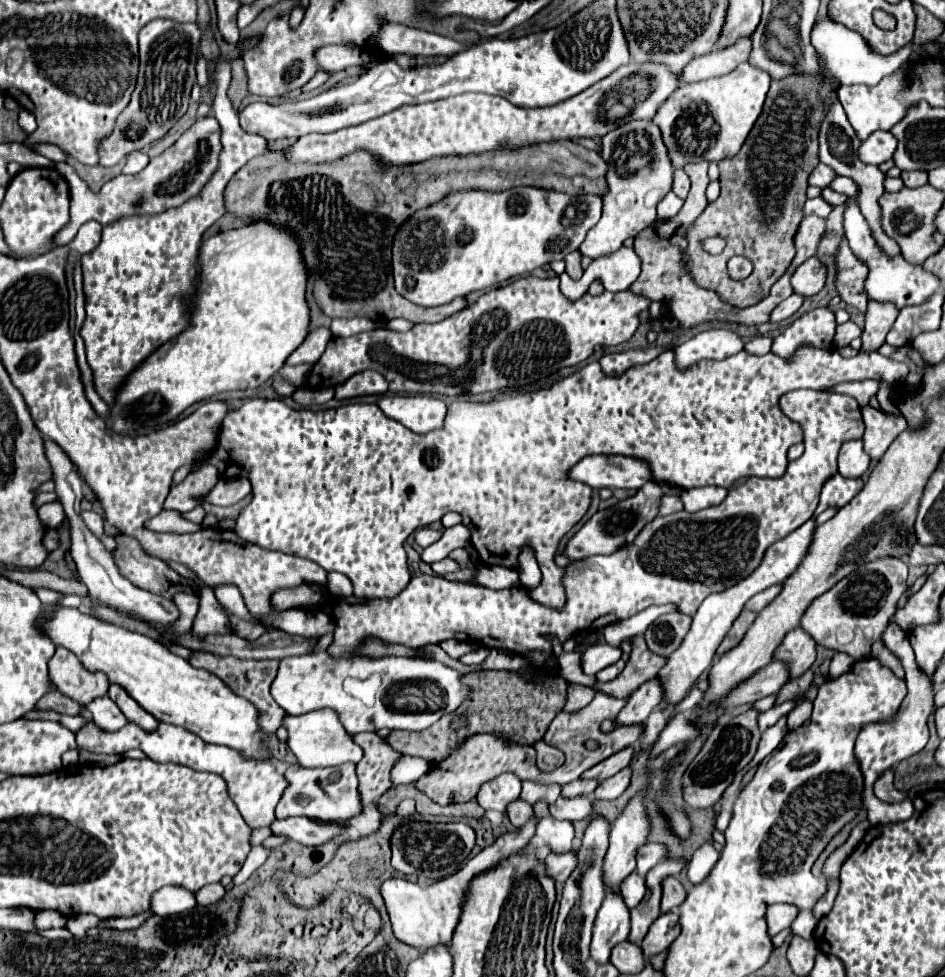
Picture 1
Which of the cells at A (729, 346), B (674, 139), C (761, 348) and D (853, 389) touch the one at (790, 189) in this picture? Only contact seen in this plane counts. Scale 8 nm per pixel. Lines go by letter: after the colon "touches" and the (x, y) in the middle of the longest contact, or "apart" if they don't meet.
A: apart
B: touches (752, 126)
C: apart
D: apart

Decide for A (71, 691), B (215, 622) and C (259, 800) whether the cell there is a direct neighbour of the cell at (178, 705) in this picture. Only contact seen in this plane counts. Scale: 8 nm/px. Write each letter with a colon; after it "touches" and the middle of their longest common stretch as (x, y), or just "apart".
A: touches (81, 663)
B: apart
C: touches (213, 743)

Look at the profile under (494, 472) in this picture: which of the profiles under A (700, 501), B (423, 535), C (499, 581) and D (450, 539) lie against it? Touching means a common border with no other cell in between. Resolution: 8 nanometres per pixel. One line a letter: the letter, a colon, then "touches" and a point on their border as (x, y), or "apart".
A: touches (704, 486)
B: touches (419, 527)
C: touches (508, 567)
D: touches (469, 531)

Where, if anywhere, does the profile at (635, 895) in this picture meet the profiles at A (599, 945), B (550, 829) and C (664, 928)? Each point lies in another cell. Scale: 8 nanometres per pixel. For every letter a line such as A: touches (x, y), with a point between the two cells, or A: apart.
A: touches (624, 900)
B: apart
C: apart

